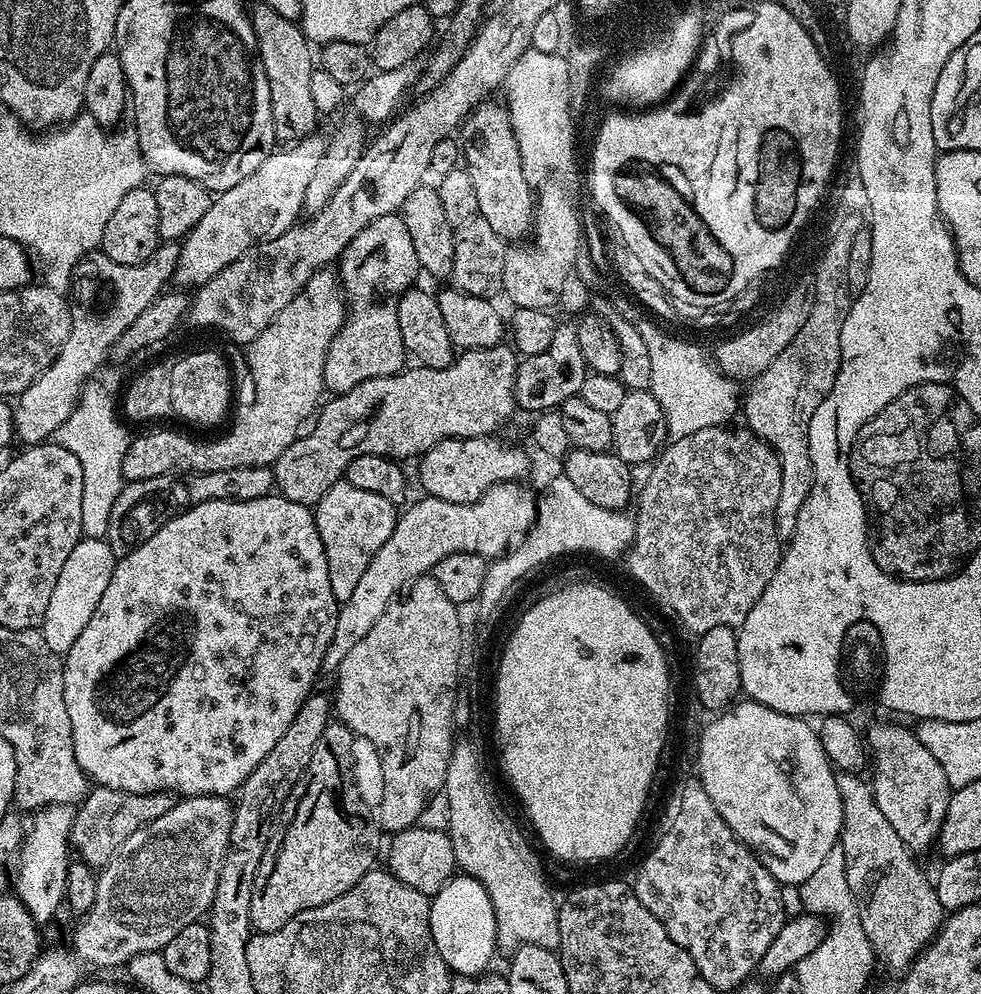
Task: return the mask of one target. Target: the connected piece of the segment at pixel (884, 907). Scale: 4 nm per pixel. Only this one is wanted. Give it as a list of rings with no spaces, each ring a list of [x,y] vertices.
[[[836,772],[836,781],[838,782],[838,794],[844,800],[844,813],[842,814],[842,830],[840,831],[840,843],[838,847],[842,850],[842,854],[846,858],[846,882],[850,882],[850,894],[856,903],[858,910],[858,918],[862,922],[862,930],[866,930],[866,938],[870,942],[873,953],[877,957],[884,959],[884,964],[890,971],[895,974],[903,974],[912,967],[913,960],[924,951],[932,937],[936,935],[941,924],[946,919],[946,913],[942,902],[938,902],[938,894],[936,893],[933,881],[927,876],[922,869],[916,865],[917,857],[908,851],[908,847],[902,842],[902,838],[898,838],[898,833],[894,831],[894,826],[890,826],[890,822],[886,822],[882,810],[878,810],[878,802],[872,793],[872,785],[867,779],[863,780],[863,775],[855,772]]]

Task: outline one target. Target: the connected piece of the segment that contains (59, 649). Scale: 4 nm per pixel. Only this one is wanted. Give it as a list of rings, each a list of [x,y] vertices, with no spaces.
[[[82,538],[74,550],[70,550],[70,558],[66,558],[66,566],[62,566],[62,574],[58,574],[58,583],[50,602],[46,606],[46,618],[38,629],[46,638],[46,646],[58,654],[67,654],[78,634],[82,634],[86,622],[90,622],[90,614],[94,614],[94,606],[102,599],[106,586],[110,583],[110,574],[116,569],[117,556],[113,554],[107,539],[90,540]]]

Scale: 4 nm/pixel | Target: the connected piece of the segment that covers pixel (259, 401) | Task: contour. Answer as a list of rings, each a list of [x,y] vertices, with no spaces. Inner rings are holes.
[[[332,270],[316,272],[314,278],[310,278],[310,282],[306,282],[306,286],[302,286],[300,293],[292,299],[290,306],[286,306],[286,310],[282,310],[282,314],[278,314],[278,318],[274,318],[274,322],[270,322],[270,326],[266,326],[266,330],[262,330],[262,334],[258,334],[258,338],[254,338],[251,344],[247,345],[246,355],[248,357],[248,365],[250,366],[250,374],[254,374],[254,406],[250,406],[250,410],[246,410],[239,417],[240,421],[225,436],[220,436],[217,440],[195,440],[192,436],[183,436],[182,433],[171,432],[168,428],[160,428],[157,432],[144,432],[141,436],[133,435],[128,441],[126,458],[122,458],[122,474],[125,481],[131,482],[133,480],[145,480],[146,478],[162,478],[163,476],[175,477],[177,474],[195,474],[198,472],[213,472],[214,470],[238,470],[238,466],[275,465],[276,459],[296,440],[298,426],[302,426],[302,421],[305,420],[306,414],[316,412],[318,405],[321,403],[320,395],[325,395],[324,367],[326,366],[326,354],[328,353],[330,342],[336,337],[340,327],[344,325],[345,315],[346,300],[339,275]]]

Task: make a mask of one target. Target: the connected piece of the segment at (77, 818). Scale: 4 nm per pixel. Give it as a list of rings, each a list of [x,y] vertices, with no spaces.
[[[93,787],[79,801],[72,817],[71,843],[78,851],[79,859],[85,864],[99,870],[109,864],[116,852],[143,824],[154,818],[162,818],[166,810],[176,804],[177,797],[170,792],[147,792],[146,794],[130,794],[113,788]]]

